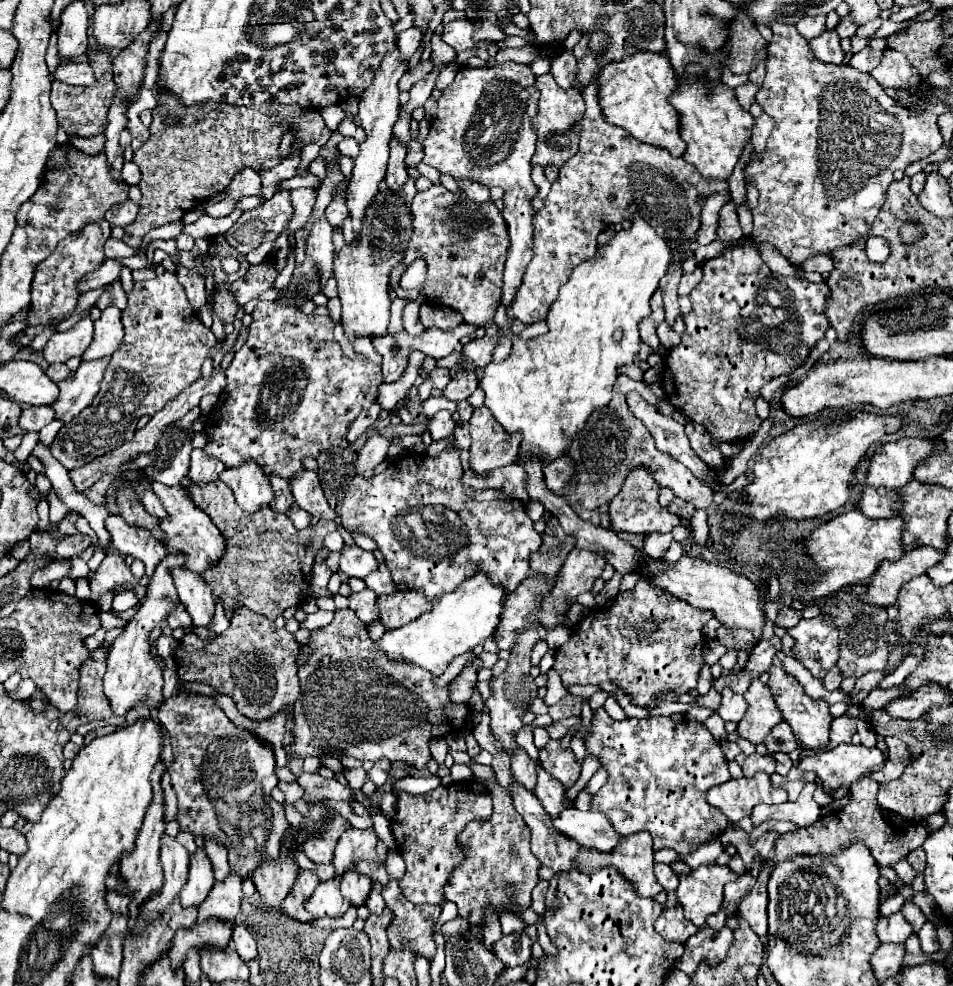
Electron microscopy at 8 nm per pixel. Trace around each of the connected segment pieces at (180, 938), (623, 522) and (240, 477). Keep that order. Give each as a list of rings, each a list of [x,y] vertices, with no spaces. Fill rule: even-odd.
[[[208,920],[208,924],[194,924],[192,928],[182,928],[180,932],[176,932],[176,940],[172,940],[172,966],[182,966],[190,948],[226,948],[232,938],[232,928],[234,924],[220,924],[220,920]]]
[[[644,466],[634,468],[618,492],[618,496],[610,502],[610,520],[614,530],[630,530],[634,534],[650,534],[650,532],[672,532],[674,526],[680,524],[680,518],[658,504],[660,486],[656,484],[652,472]],[[678,518],[678,520],[676,520]]]
[[[246,460],[240,468],[224,468],[218,478],[232,488],[238,506],[246,512],[256,512],[274,500],[268,478],[254,460]]]

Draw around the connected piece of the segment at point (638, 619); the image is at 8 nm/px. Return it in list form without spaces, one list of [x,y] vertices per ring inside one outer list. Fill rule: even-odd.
[[[638,580],[634,590],[618,592],[608,608],[590,610],[586,618],[574,626],[570,640],[556,650],[552,668],[560,674],[564,686],[618,682],[628,690],[632,704],[636,706],[650,704],[652,696],[658,692],[686,694],[696,688],[700,668],[704,666],[702,628],[710,618],[714,618],[712,612],[694,608],[688,602],[680,602],[674,596],[668,596],[668,592],[652,586],[648,580]]]

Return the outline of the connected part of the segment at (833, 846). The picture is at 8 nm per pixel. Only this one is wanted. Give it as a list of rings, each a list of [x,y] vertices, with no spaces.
[[[864,778],[858,780],[856,784],[852,784],[850,788],[850,802],[848,806],[844,806],[838,812],[832,812],[820,820],[816,820],[816,824],[808,826],[808,828],[798,828],[794,832],[786,832],[782,836],[778,836],[774,850],[776,850],[776,858],[774,862],[782,862],[786,858],[794,858],[798,854],[816,854],[816,852],[824,852],[824,854],[836,854],[844,848],[848,848],[852,842],[862,840],[874,860],[880,866],[892,866],[894,862],[898,862],[900,858],[906,858],[912,850],[920,848],[928,836],[924,826],[910,826],[906,832],[896,830],[880,812],[878,804],[876,804],[876,794],[878,794],[878,782],[874,782],[872,778]]]

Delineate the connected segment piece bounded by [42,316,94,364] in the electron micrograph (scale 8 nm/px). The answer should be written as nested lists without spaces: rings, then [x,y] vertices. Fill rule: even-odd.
[[[86,316],[80,322],[76,322],[76,326],[72,326],[70,330],[52,334],[42,354],[50,364],[66,362],[72,356],[82,356],[92,342],[92,332],[94,332],[94,322],[90,320],[90,316]]]

